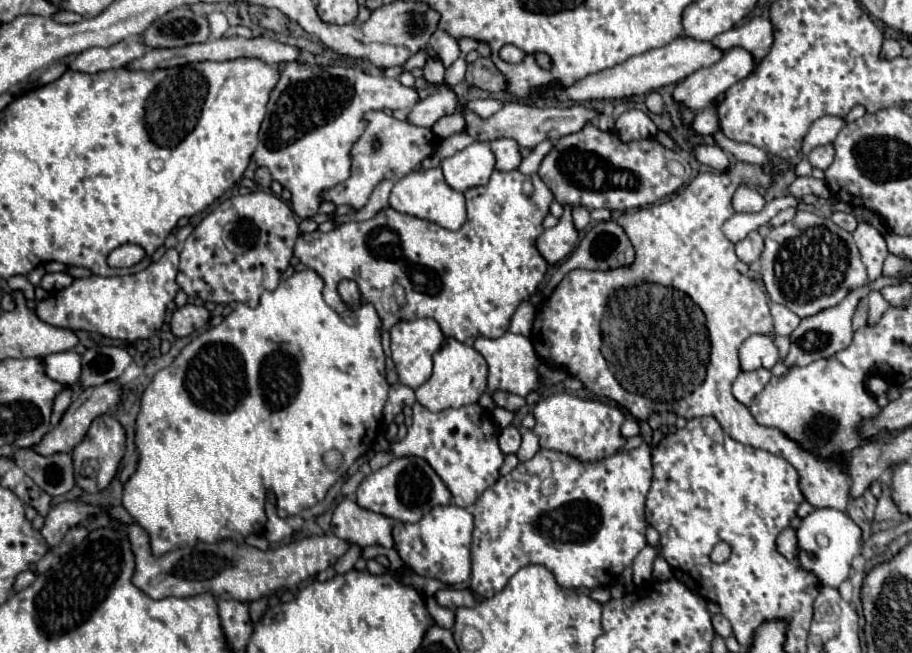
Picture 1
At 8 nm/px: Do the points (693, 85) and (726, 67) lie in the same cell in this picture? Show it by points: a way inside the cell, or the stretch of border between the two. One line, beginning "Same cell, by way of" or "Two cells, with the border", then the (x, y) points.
Same cell, by way of (718, 68)

